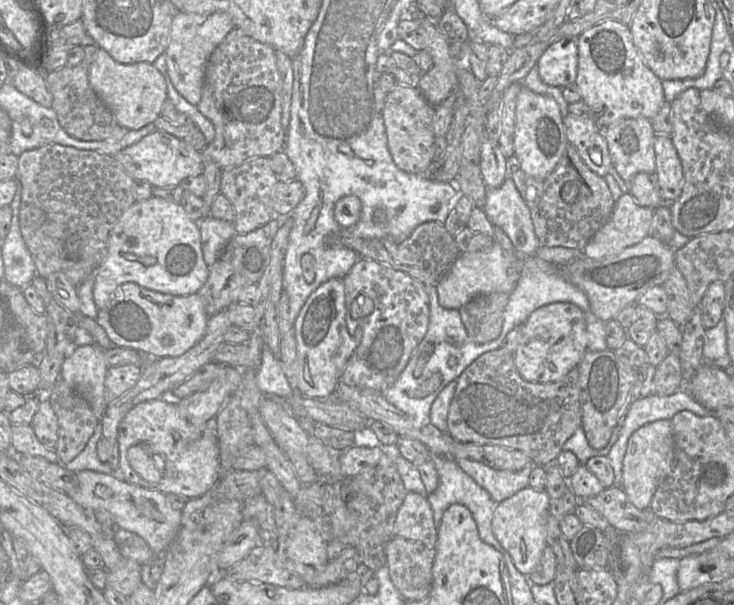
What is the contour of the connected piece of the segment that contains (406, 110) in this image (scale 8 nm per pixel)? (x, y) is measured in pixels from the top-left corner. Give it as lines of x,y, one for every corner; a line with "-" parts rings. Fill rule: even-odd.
397,84
387,94
381,115
388,148
396,166
404,172
422,173
431,164
434,155
433,120
436,107
430,104
415,87

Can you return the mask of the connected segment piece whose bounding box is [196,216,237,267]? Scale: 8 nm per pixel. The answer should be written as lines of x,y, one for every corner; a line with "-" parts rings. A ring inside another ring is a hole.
205,217
198,223
203,258
208,267
219,261
227,243
237,234
232,223
213,217

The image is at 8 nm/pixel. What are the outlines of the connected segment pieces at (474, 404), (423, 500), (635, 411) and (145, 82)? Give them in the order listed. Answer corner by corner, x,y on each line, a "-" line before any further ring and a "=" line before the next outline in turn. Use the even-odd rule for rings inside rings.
499,348
483,353
469,364
456,380
456,388
453,399
450,403
447,417
447,433
456,441
461,443
497,445
509,449
522,451
528,455
536,465
557,465
558,455
564,451
563,445
573,436
580,428
581,423
581,406
579,399
579,374
577,369
572,369
564,378
552,383
531,383
526,381
519,374
514,362
513,354
505,349
=
408,492
394,516
392,534
434,548
438,524
427,498
418,493
=
678,390
669,396
650,394
631,403
619,430
618,439
607,455
613,472
612,486
620,487
623,458
631,434
647,423
671,420
676,413
684,410
699,416
711,415
711,411
698,403
686,390
=
99,48
89,67
89,84
110,109
116,121
129,130
138,130
153,123
159,116
167,97
164,75
148,62
121,64

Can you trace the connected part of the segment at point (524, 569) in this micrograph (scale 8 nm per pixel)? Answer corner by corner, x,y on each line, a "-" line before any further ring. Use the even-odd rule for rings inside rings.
524,488
497,503
492,518
492,531
498,542
510,555
515,568
528,576
536,568
546,548
547,511
549,496
544,490

